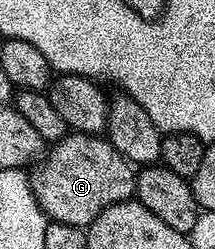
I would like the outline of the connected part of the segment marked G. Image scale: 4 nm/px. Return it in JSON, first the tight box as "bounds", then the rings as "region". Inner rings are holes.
{"bounds":[30,134,136,229],"region":[[[67,134],[46,152],[39,166],[34,168],[35,175],[30,176],[31,192],[48,220],[57,223],[86,229],[102,211],[109,209],[111,205],[128,202],[135,194],[136,168],[128,163],[124,155],[117,153],[110,141],[97,135]]]}

